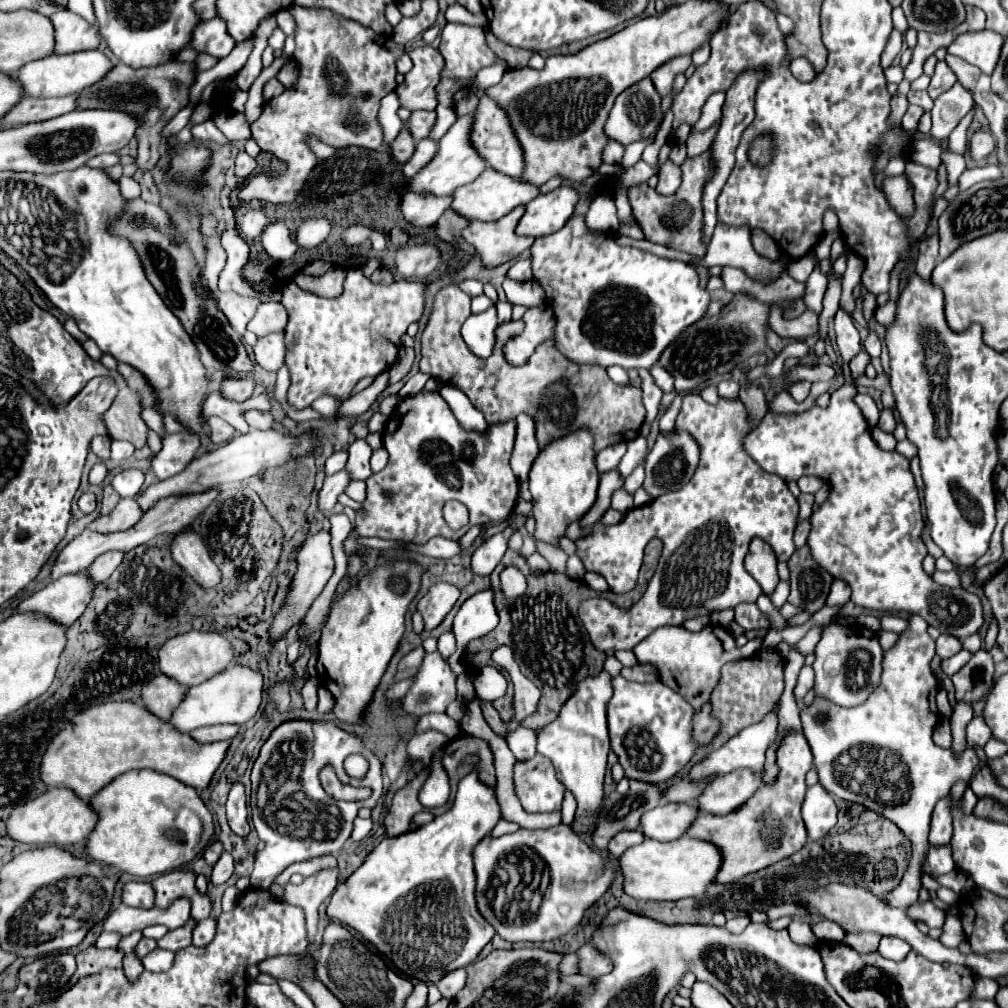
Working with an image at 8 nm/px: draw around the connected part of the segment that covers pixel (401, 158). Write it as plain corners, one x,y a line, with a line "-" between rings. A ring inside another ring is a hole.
404,126
398,134
398,138
392,142
392,154
398,162
408,162
414,154
414,148
416,148
416,144
414,144
412,132

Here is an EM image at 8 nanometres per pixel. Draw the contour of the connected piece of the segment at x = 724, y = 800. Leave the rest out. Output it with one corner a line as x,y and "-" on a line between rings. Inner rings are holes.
736,770
714,778
704,794
698,798
698,808
710,814
728,814
740,808
760,786
764,784
764,770
752,774
752,770

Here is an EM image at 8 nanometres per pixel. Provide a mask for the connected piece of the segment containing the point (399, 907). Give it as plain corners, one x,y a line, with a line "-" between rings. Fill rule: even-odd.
476,772
466,774
448,812
416,830
384,838
370,852
366,862
334,890
328,916
354,928
402,974
426,984
436,984
448,972
468,966
494,936
476,906
472,850
500,818
495,790
482,786

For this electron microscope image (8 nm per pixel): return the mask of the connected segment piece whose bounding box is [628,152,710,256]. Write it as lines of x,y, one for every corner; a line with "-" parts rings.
702,154
696,158
686,158
682,168
682,184
672,196
658,196
648,184
640,184
628,190
632,214
640,222
646,238
656,244
664,244
674,250
682,250
694,256
704,256
706,248
700,242
702,236
702,186
710,174
710,154

